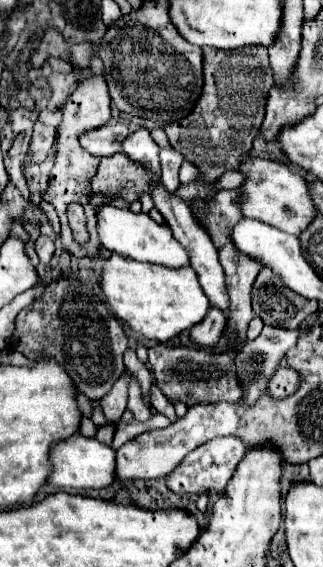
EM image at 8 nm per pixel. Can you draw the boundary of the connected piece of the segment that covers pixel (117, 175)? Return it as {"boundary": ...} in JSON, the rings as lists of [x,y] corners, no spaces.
{"boundary":[[[124,154],[106,156],[100,160],[96,176],[90,180],[90,190],[108,192],[124,202],[134,202],[142,192],[148,192],[148,174],[144,168]]]}

